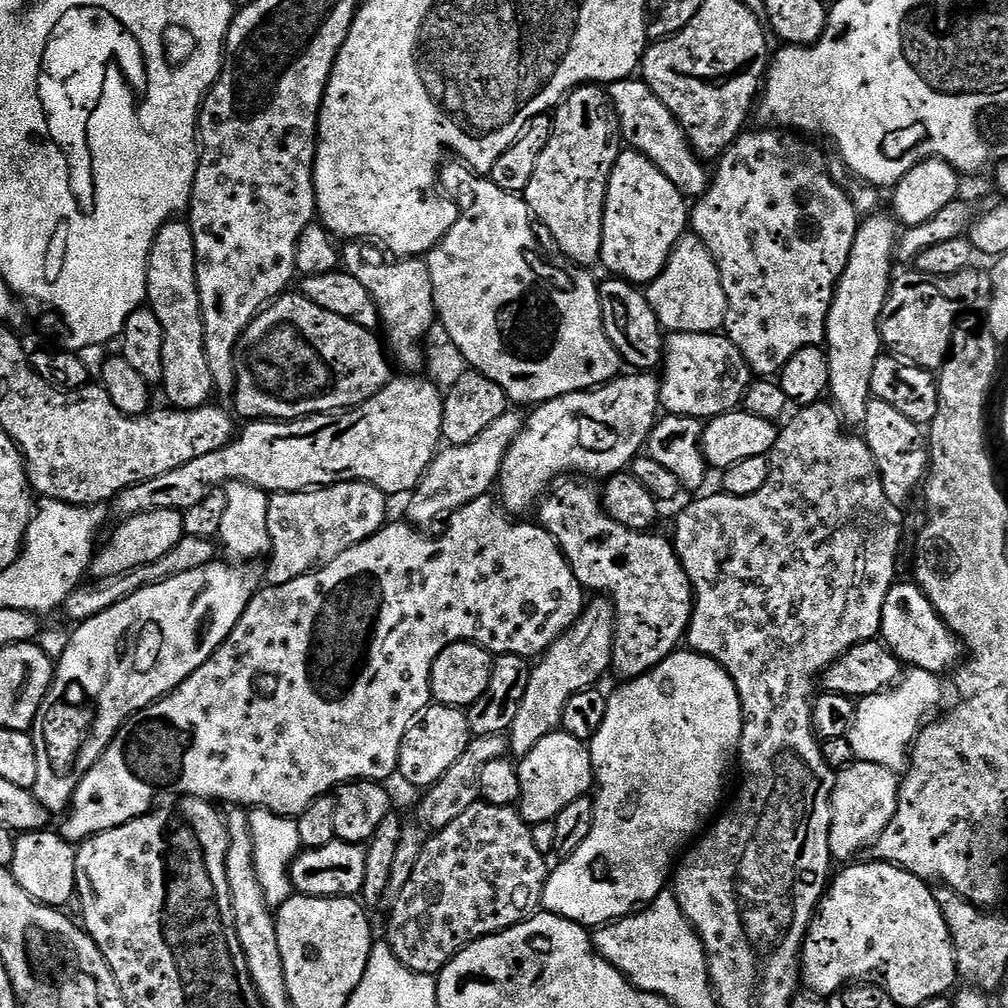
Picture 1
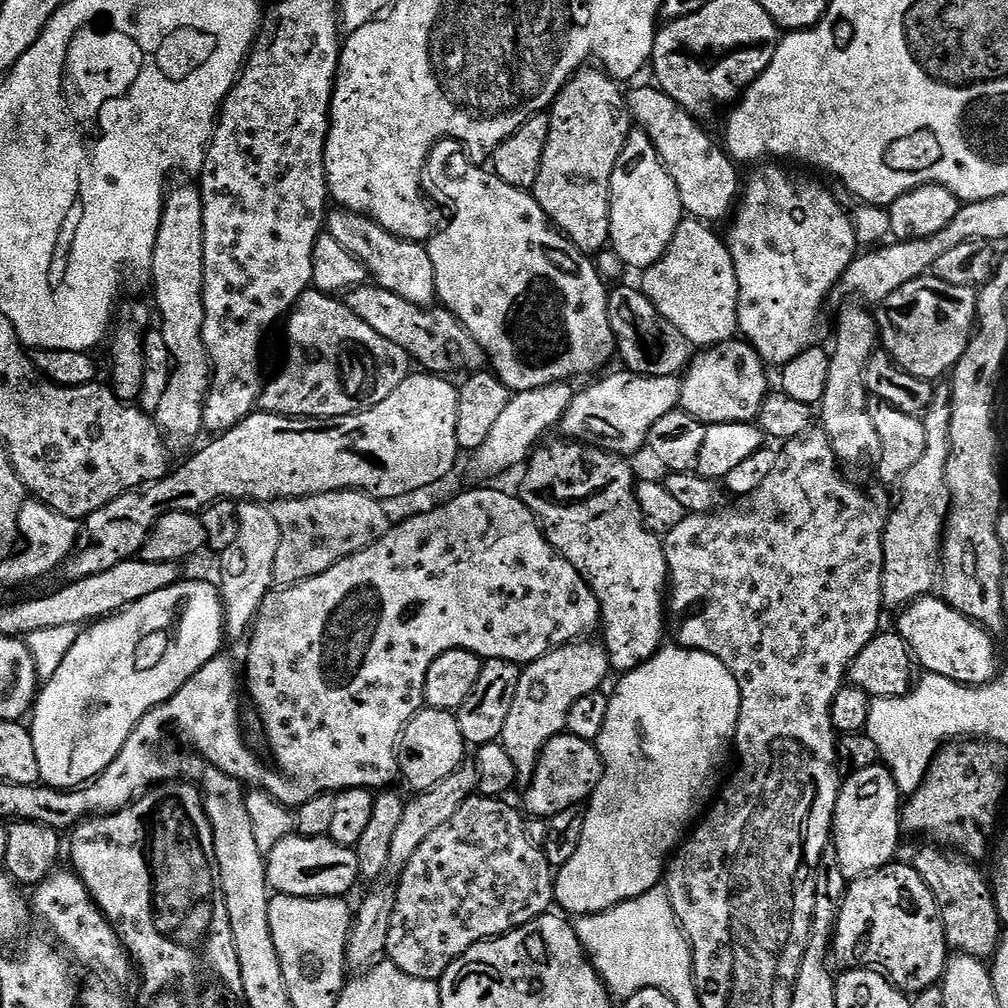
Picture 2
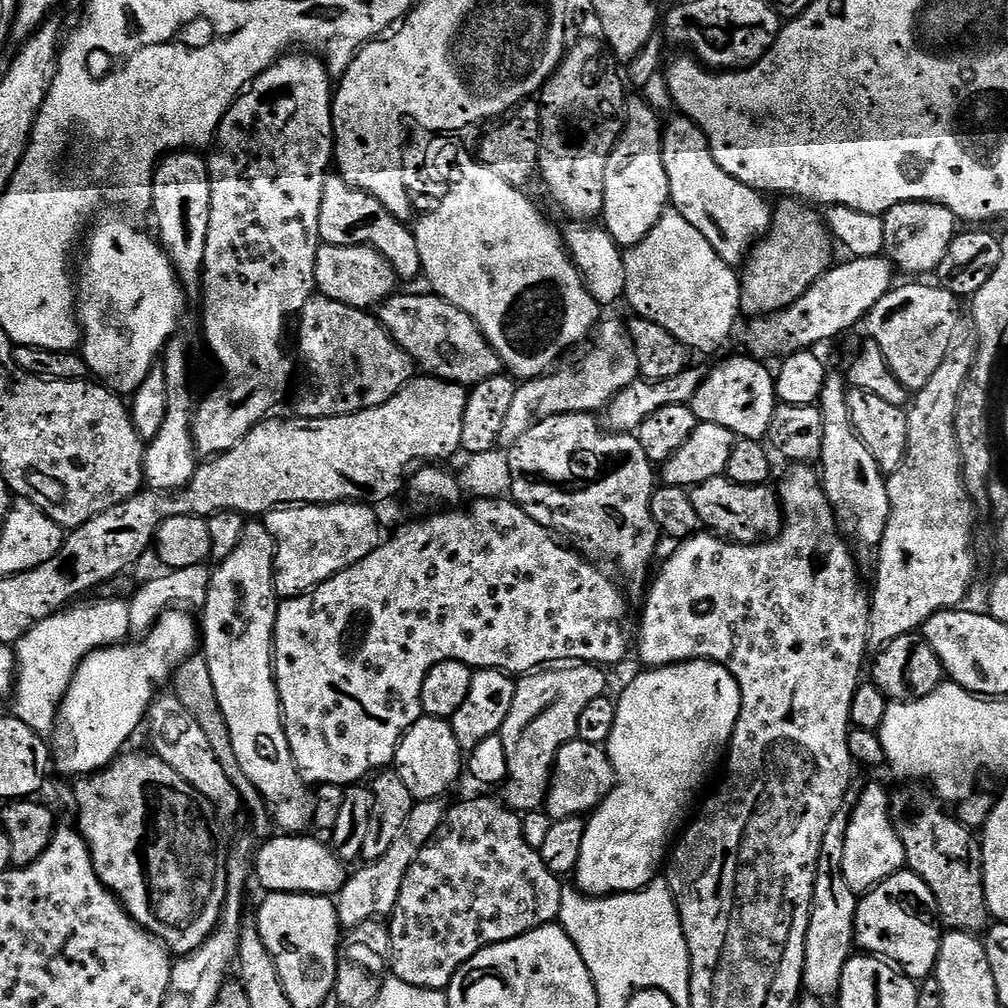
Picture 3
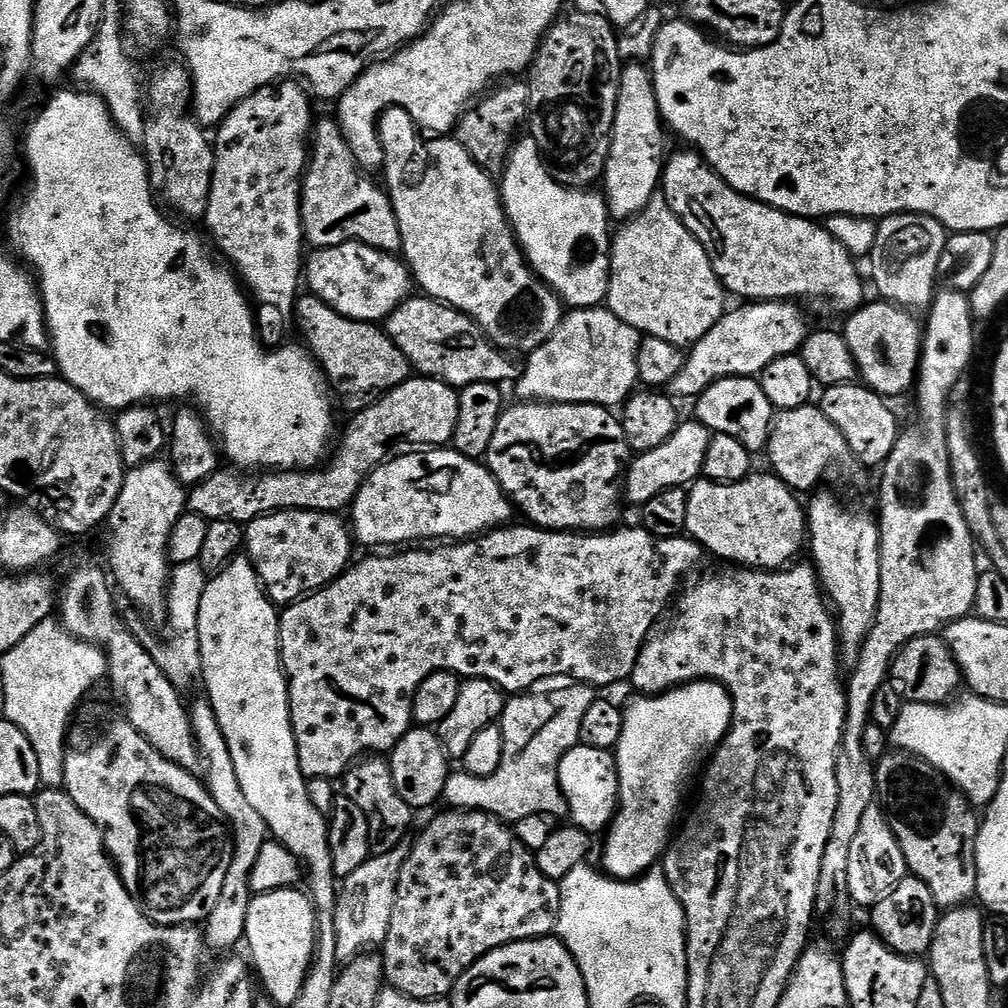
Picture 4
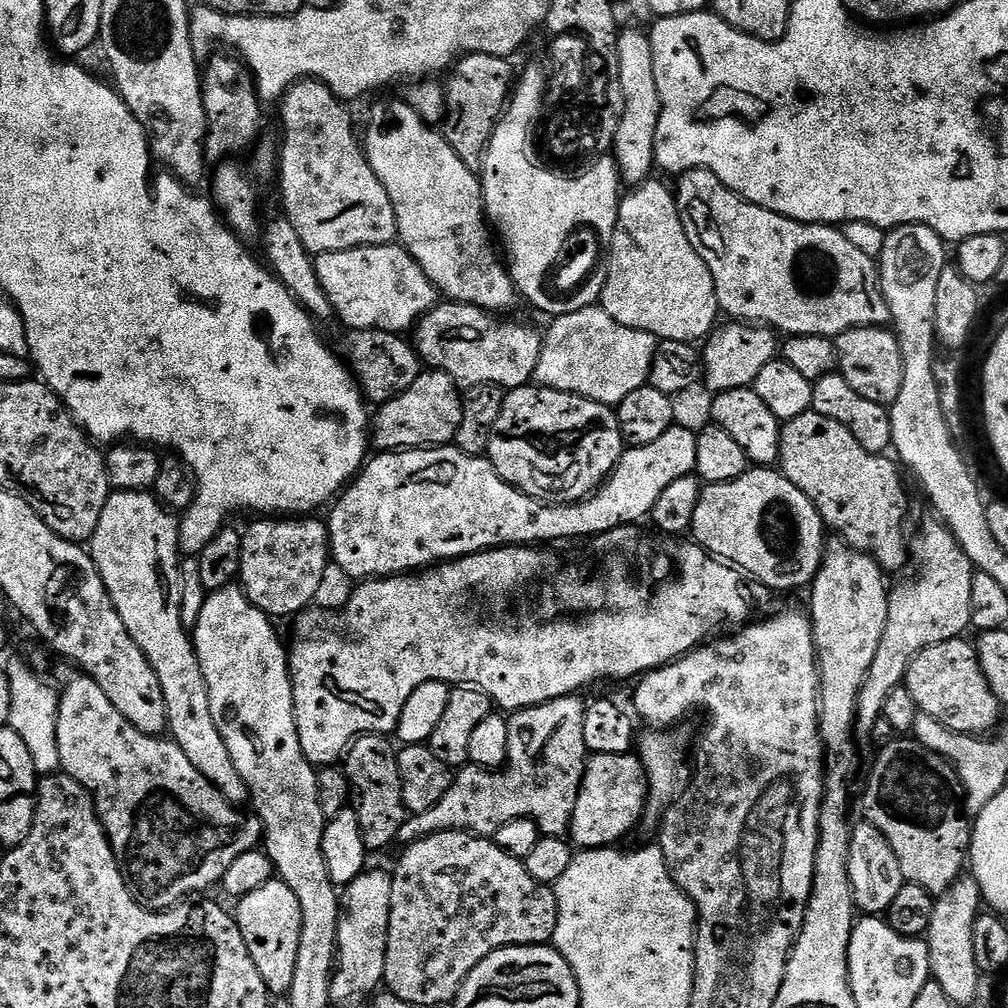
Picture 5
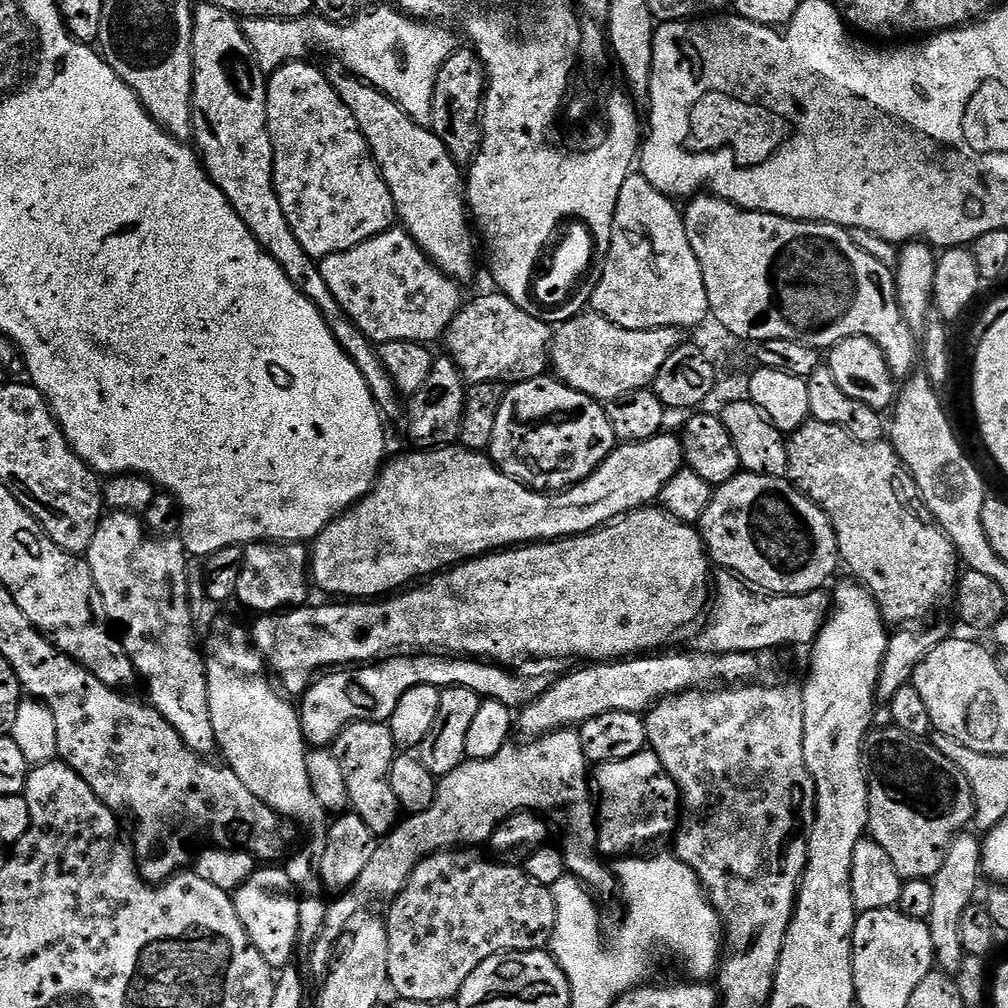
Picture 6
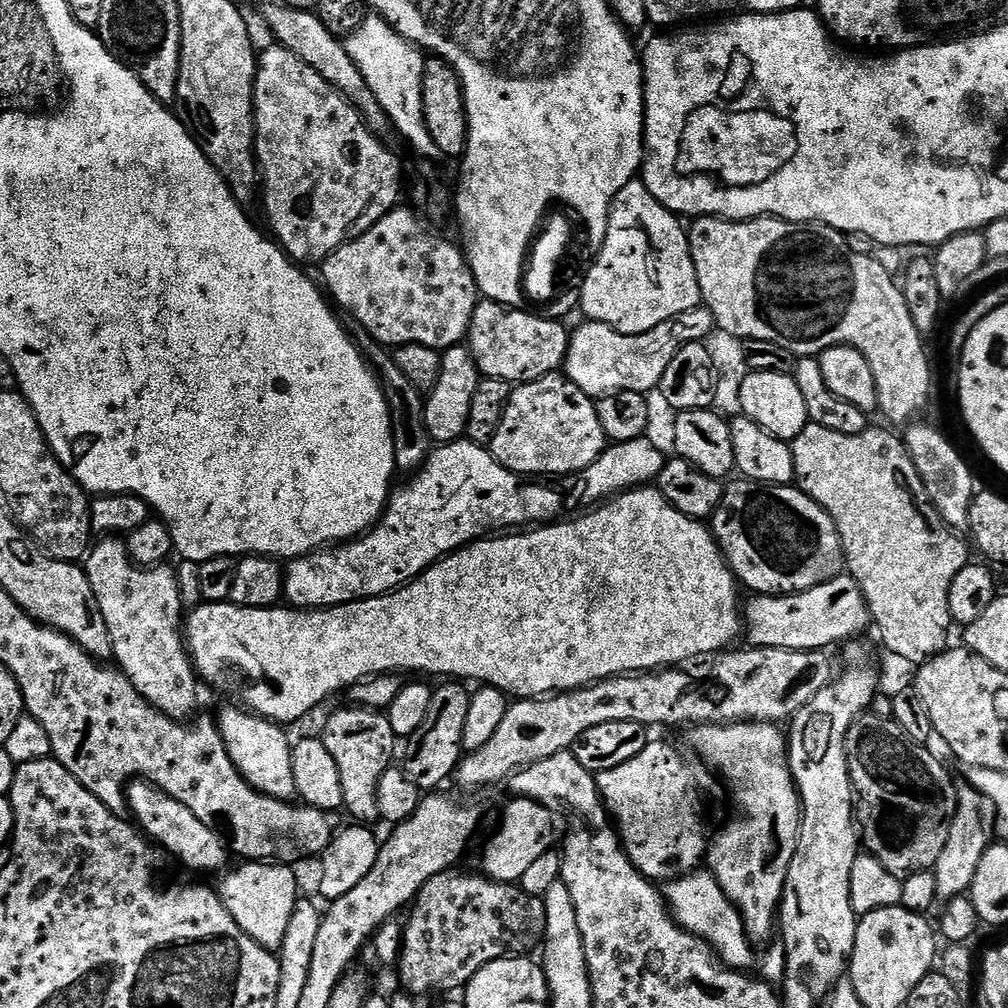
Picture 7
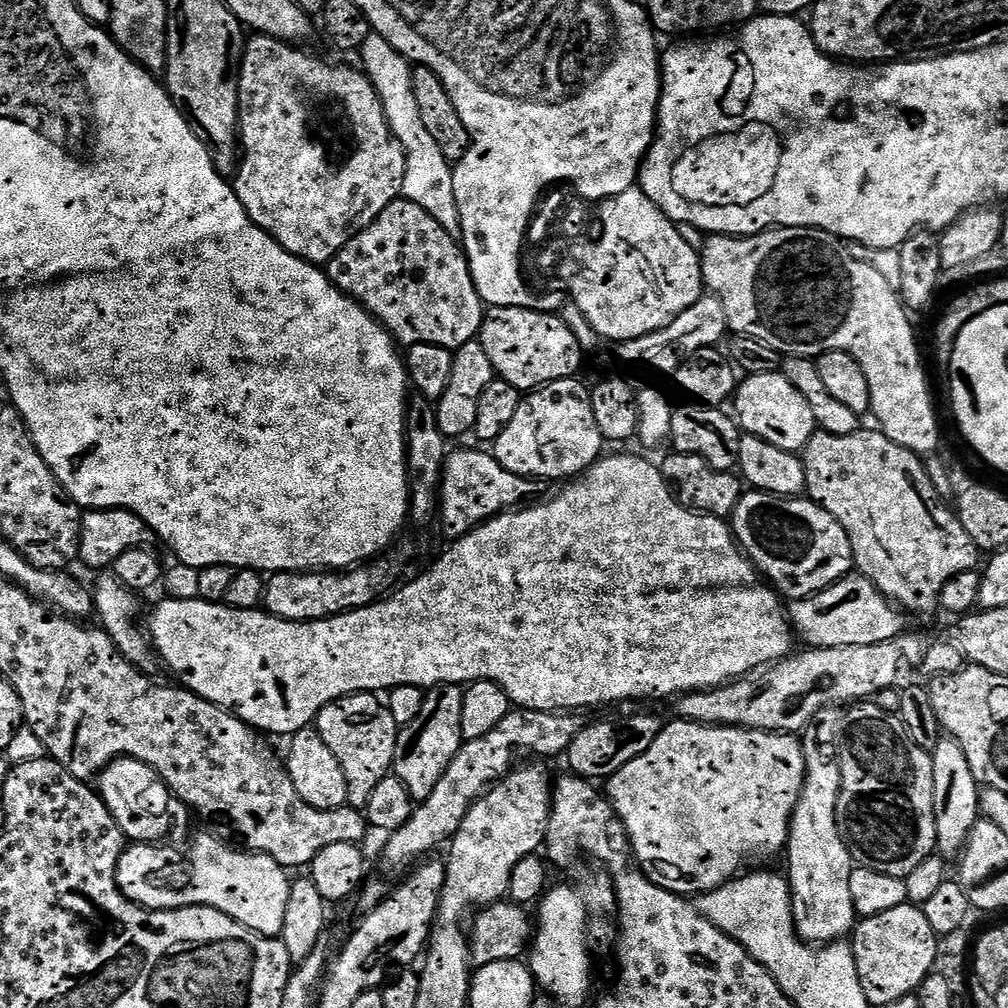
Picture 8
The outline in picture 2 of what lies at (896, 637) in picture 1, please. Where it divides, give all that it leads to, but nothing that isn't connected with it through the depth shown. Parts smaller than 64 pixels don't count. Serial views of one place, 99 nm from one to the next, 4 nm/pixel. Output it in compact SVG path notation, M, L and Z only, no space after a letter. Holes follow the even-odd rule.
M929 594L913 601L900 615L900 637L910 646L925 673L969 686L990 684L997 679L993 633L951 608L939 595Z

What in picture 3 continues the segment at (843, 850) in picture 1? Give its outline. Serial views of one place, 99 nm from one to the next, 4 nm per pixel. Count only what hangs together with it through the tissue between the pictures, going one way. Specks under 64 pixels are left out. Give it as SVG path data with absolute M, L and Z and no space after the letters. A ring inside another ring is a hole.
M868 784L860 792L856 805L851 805L852 817L846 830L846 855L842 870L850 890L858 894L877 888L886 878L905 867L904 847L892 822L892 798L889 789L880 784Z

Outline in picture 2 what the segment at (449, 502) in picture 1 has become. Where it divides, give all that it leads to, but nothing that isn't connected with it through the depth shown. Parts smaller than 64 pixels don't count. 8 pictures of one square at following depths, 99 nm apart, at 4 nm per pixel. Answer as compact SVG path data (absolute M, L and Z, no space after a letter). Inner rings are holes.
M561 382L515 393L504 413L498 417L498 423L490 429L490 434L486 434L486 442L475 449L477 470L496 476L499 472L510 471L511 468L519 469L529 459L533 449L543 441L540 439L547 434L548 428L555 429L559 425L572 401L572 386L571 383Z

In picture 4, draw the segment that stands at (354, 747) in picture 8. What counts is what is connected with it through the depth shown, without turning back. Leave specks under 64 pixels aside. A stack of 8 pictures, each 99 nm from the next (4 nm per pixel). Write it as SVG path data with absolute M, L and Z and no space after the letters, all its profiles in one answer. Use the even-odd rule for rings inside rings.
M380 754L365 755L353 763L347 773L347 780L347 795L362 806L362 810L366 814L366 822L370 826L371 855L381 856L390 850L401 847L405 843L404 835L407 834L408 827L412 824L414 810L406 802L406 798L402 798L402 794L398 794L398 790L394 786L391 763Z

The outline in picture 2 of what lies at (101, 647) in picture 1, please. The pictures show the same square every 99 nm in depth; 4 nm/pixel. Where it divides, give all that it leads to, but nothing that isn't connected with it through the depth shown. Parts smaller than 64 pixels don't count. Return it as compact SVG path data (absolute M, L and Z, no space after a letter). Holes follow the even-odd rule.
M184 578L181 579L179 584L166 586L166 590L157 590L155 594L146 594L146 598L129 604L128 607L123 608L116 615L110 616L106 620L99 620L84 631L81 631L80 636L74 642L74 646L70 648L70 654L66 654L62 666L58 668L58 674L54 674L51 680L47 681L39 691L35 705L30 713L30 721L32 720L30 731L34 742L34 754L38 757L40 780L49 788L79 790L89 782L95 781L97 776L101 776L110 766L110 762L114 762L114 758L118 758L122 746L126 746L126 738L130 738L134 726L138 726L141 718L151 708L164 704L174 694L178 694L178 690L182 690L184 683L194 674L198 674L198 670L202 670L202 666L206 666L206 662L210 662L215 656L221 655L223 648L220 647L226 644L225 615L224 597L220 595L220 589L215 583L207 584L204 580L188 580L188 578Z

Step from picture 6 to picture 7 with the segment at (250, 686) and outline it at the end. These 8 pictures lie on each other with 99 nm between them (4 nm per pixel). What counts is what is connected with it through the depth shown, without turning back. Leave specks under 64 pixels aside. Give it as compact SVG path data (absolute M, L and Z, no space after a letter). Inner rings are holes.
M224 708L220 716L218 715L218 727L234 766L243 774L244 781L250 787L265 792L267 796L273 796L275 800L291 801L296 796L296 779L292 765L293 741L288 740L284 733L287 731L276 721L265 720L251 710L240 708Z

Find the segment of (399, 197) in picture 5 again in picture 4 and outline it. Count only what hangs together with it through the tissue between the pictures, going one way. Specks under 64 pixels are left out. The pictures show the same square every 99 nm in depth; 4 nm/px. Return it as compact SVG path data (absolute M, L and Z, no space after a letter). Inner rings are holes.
M388 108L380 115L380 141L384 146L382 175L388 179L387 194L392 200L392 209L398 218L406 261L412 279L420 284L425 293L441 304L450 304L459 312L472 317L488 339L501 350L509 353L527 354L545 344L566 319L566 308L556 291L549 288L532 271L524 251L512 231L512 224L504 213L497 181L483 168L478 167L466 154L466 150L454 138L436 138L432 144L432 168L424 172L417 184L404 181L406 155L412 142L414 125L410 114L401 108Z

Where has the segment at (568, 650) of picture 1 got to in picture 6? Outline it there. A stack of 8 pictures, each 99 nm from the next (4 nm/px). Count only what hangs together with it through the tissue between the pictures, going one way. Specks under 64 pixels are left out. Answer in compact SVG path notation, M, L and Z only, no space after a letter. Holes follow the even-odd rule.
M562 728L559 732L541 736L538 740L520 743L524 744L510 742L505 748L498 750L494 758L465 759L464 763L450 770L450 774L439 777L434 802L426 810L405 815L377 843L370 863L366 865L366 870L362 870L355 884L343 894L337 895L333 899L336 901L328 904L326 922L307 953L308 964L317 978L327 973L334 949L367 904L372 904L375 900L393 900L406 886L412 871L427 856L452 850L457 846L480 846L476 844L483 840L484 843L491 841L496 827L515 812L543 814L550 821L551 827L560 831L558 844L564 854L565 869L589 893L600 897L617 891L613 869L604 868L605 861L598 855L598 808L590 787L590 765L582 754L579 731Z

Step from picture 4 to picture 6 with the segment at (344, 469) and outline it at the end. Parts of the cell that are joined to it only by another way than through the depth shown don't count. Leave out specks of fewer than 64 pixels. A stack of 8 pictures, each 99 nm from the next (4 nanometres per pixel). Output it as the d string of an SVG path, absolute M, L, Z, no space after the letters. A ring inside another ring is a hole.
M451 358L443 359L433 359L430 378L426 378L426 386L422 386L422 390L418 390L406 404L408 436L416 443L413 445L420 450L452 446L460 438L466 381L460 367Z

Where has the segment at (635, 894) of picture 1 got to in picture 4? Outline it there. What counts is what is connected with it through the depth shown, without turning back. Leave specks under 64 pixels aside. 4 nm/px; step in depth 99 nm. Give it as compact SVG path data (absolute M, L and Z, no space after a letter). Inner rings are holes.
M694 680L666 692L640 694L635 698L637 700L630 701L624 708L622 738L614 749L616 769L620 775L620 806L603 837L602 868L614 880L634 880L657 867L673 839L676 815L680 812L680 799L684 796L688 779L695 774L696 767L698 772L702 762L715 753L732 725L732 695L715 680Z

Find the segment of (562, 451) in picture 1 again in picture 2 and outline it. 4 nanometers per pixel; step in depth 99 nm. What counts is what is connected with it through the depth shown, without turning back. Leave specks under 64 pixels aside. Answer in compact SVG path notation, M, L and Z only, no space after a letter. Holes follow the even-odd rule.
M619 371L590 385L585 392L577 391L558 428L573 441L628 458L631 452L647 445L654 422L659 422L665 414L677 411L681 377L640 376L637 372Z

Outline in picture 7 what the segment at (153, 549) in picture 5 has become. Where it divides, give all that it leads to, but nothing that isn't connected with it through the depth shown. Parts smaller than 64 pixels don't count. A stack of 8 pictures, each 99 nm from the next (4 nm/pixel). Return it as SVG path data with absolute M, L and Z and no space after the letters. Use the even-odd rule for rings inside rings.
M120 538L97 539L86 557L86 571L94 598L98 598L98 610L102 610L102 618L106 618L106 630L110 630L112 654L119 671L123 672L134 690L138 690L138 694L142 694L142 698L162 714L171 720L187 721L197 711L196 699L200 696L201 685L182 631L186 607L180 597L177 573L168 566L139 568L130 558L127 543Z

